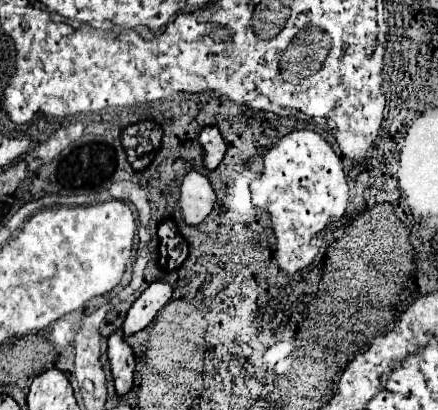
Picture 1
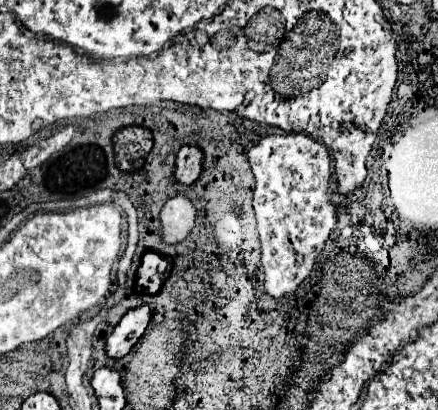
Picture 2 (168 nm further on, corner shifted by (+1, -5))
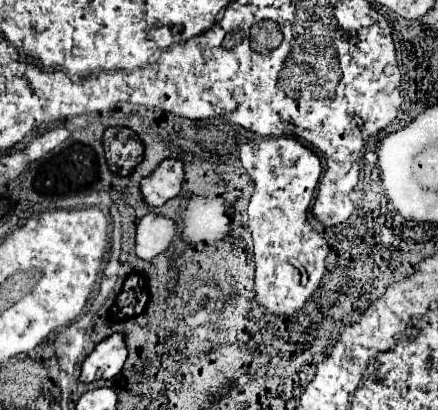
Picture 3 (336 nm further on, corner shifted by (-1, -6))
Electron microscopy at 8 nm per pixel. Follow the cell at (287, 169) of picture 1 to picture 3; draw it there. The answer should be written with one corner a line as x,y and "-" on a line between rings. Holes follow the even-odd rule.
280,136
280,138
254,138
252,142
244,144
240,148
240,162
244,170
250,174
254,180
254,194
248,204
248,228
254,240
254,290
256,290
256,302
266,308
270,314
280,314
280,316
292,316
296,314
308,296
320,286
320,280
326,272
324,260
328,254
328,244
320,232
316,232
310,222
310,206
314,200
314,192
318,186
318,178
322,174
320,158
300,144
294,138

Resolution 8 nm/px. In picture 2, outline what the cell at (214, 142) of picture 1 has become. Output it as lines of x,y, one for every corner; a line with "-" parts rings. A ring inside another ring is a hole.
184,145
176,157
176,179
184,185
192,185
204,169
204,151
198,145

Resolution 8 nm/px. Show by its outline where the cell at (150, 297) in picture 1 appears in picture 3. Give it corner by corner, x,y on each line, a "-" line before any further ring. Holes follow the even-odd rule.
114,334
106,340
102,340
84,358
84,362
80,366
78,382
90,384
94,380
108,380
108,378
116,376
122,370
126,356
128,356
128,350
126,350
126,344
124,344
124,336

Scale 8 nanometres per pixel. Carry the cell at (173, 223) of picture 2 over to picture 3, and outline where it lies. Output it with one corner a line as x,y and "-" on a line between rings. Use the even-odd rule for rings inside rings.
146,214
136,224
136,246
134,254
140,260
150,260
156,254
164,252
172,238
176,236
176,222
168,220
164,216

